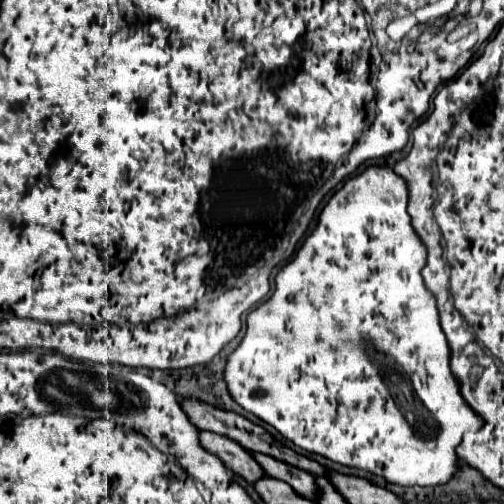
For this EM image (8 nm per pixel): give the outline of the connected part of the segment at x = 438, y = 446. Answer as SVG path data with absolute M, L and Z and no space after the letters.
M371 165L363 173L345 181L345 185L327 201L327 205L319 213L315 231L305 239L295 259L289 261L277 273L273 295L247 315L245 337L239 343L239 347L227 357L225 383L235 403L239 403L245 411L253 413L267 425L275 427L285 439L289 439L291 443L295 443L297 447L309 453L323 455L345 467L355 467L369 471L373 475L381 475L395 485L437 487L451 481L453 475L463 465L455 447L461 443L461 437L467 429L483 427L483 417L477 417L477 413L467 405L467 401L463 401L463 395L459 393L459 381L451 373L449 367L451 349L439 325L439 311L435 305L435 297L423 285L423 277L421 277L421 269L427 263L427 247L423 245L423 241L419 241L419 235L411 225L407 203L409 203L407 181L403 181L403 177L399 177L391 167Z

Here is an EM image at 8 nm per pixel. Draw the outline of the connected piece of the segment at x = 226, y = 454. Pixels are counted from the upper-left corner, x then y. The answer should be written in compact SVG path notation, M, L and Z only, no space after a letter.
M201 431L201 443L207 451L217 455L227 469L241 475L245 481L255 483L259 481L259 477L265 477L263 467L253 459L253 455L247 449L243 449L239 443L231 441L229 437L211 431Z

